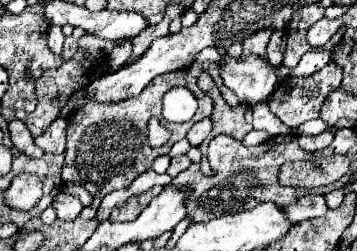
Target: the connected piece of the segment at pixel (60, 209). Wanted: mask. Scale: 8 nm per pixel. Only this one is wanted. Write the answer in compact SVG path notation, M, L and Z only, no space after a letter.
M60 192L60 194L54 198L52 206L56 208L56 216L58 216L60 220L76 220L78 214L82 212L82 208L84 208L82 202L78 200L78 196L72 196L72 194L68 194L68 192Z

